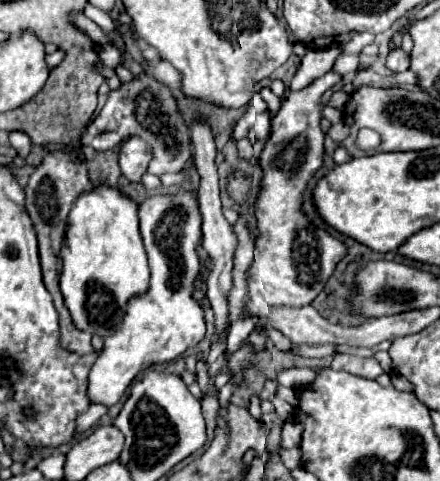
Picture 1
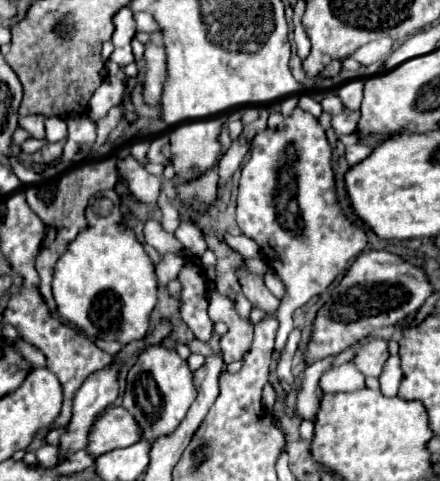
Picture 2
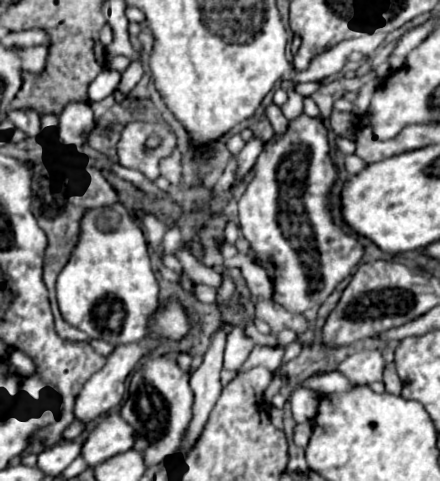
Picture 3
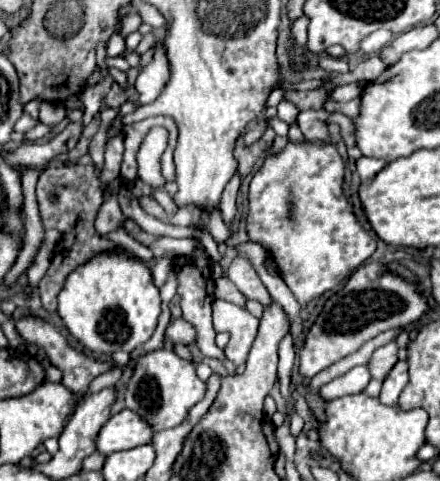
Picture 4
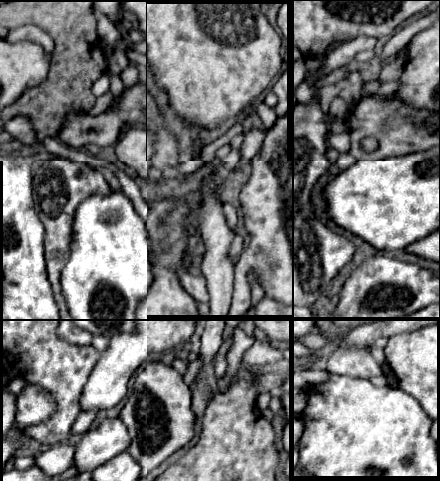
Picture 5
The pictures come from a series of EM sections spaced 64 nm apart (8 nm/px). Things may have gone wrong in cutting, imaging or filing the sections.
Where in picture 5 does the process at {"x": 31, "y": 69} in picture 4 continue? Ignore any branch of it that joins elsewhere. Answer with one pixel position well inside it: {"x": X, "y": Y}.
{"x": 65, "y": 12}

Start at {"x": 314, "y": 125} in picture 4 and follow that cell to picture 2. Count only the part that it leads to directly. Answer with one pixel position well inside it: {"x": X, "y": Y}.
{"x": 333, "y": 105}

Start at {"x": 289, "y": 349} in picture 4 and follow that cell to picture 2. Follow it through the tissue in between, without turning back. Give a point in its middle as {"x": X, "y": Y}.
{"x": 288, "y": 203}

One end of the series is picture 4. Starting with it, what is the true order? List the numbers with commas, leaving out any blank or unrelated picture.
4, 2, 3, 5, 1

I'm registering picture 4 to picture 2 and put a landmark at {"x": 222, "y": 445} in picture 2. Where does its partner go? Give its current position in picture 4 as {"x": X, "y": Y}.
{"x": 224, "y": 449}

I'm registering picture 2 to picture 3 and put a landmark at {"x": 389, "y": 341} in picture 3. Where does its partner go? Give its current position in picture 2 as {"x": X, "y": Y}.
{"x": 386, "y": 335}

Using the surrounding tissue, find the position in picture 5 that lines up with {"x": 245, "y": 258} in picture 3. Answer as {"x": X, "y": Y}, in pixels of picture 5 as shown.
{"x": 243, "y": 251}

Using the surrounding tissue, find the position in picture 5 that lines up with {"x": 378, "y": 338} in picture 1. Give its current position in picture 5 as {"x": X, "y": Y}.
{"x": 374, "y": 338}

